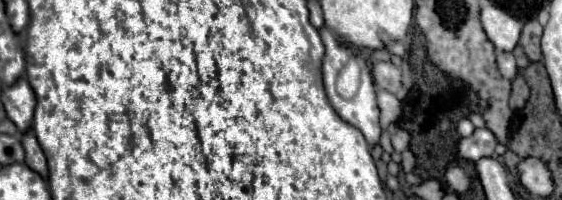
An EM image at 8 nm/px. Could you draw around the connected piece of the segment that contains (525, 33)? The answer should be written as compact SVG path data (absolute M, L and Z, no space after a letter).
M528 20L522 28L522 36L520 36L520 44L526 52L526 56L532 62L538 62L542 58L540 52L540 38L542 38L542 26L538 20Z

